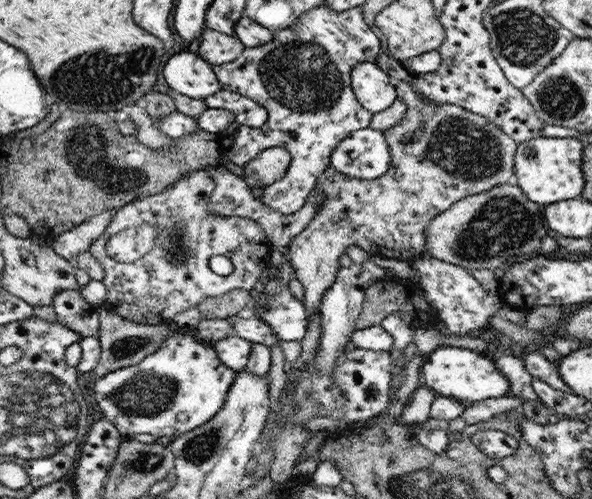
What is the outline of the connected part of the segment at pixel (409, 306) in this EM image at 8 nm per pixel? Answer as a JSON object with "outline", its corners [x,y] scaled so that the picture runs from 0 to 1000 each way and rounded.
{"outline":[[[667,551],[649,553],[618,577],[615,607],[610,629],[603,635],[600,661],[642,651],[642,645],[652,633],[669,625],[691,627],[696,637],[696,649],[703,661],[708,657],[725,659],[726,655],[735,659],[735,653],[738,653],[738,635],[742,635],[740,627],[733,619],[733,613],[713,595],[713,589],[715,583],[709,575],[709,567],[698,567],[688,557]]]}

